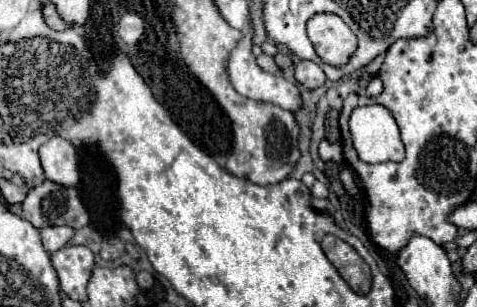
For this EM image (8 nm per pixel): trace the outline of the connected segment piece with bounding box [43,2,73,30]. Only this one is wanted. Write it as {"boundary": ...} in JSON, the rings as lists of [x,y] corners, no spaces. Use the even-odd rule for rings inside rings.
{"boundary":[[[47,2],[45,10],[43,10],[43,16],[45,16],[45,22],[47,22],[53,30],[67,30],[67,28],[73,26],[73,24],[65,22],[65,20],[57,14],[57,8],[55,8],[51,2]]]}

